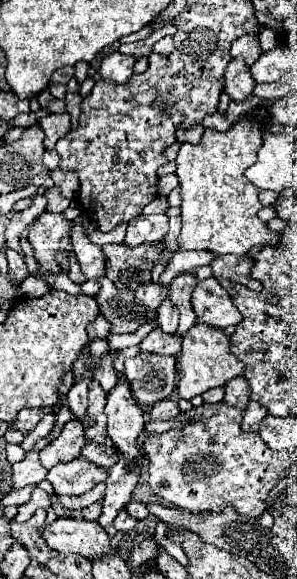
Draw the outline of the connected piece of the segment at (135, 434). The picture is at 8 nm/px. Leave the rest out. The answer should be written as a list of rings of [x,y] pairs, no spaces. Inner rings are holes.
[[[119,382],[107,396],[107,432],[115,444],[115,448],[125,456],[129,466],[135,466],[137,458],[143,454],[137,442],[143,432],[145,418],[135,398],[131,396],[131,388],[127,382]]]

